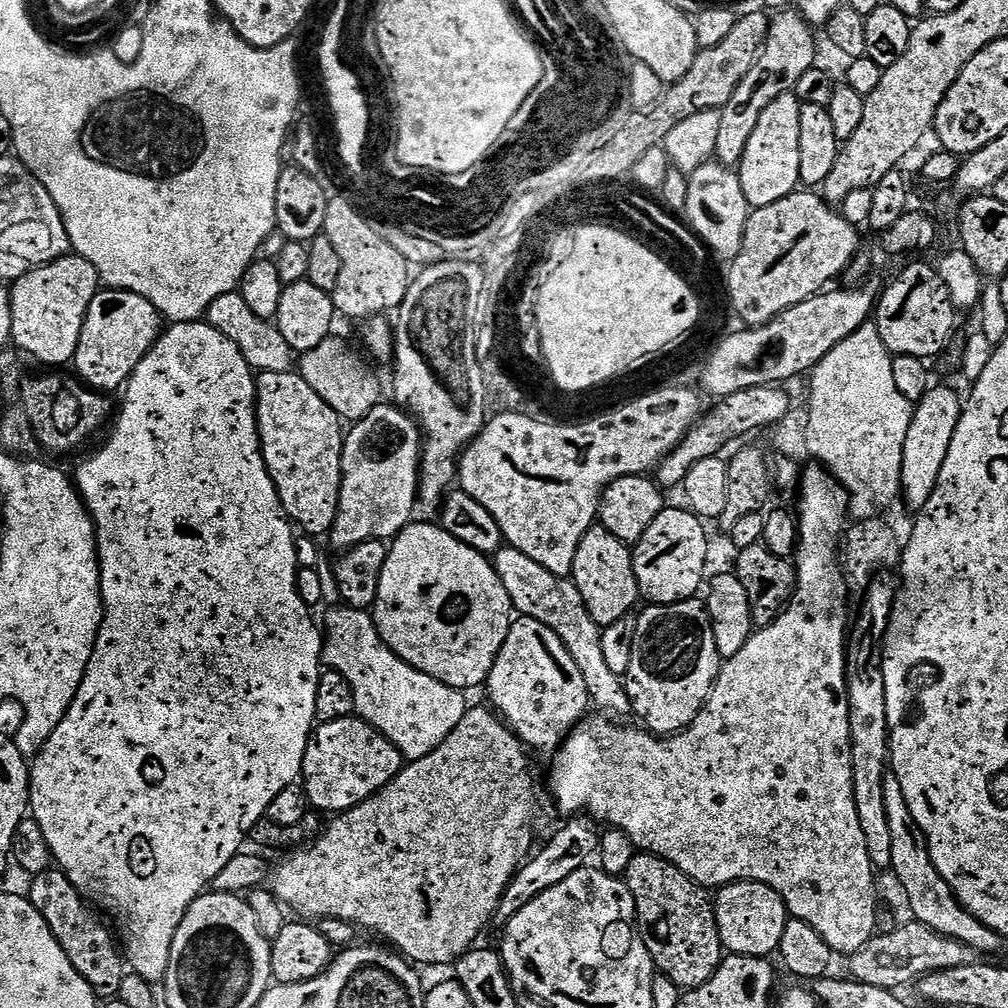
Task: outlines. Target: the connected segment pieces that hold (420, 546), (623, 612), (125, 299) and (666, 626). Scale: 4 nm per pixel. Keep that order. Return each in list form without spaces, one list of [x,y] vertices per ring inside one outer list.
[[[436,522],[410,523],[391,541],[371,614],[382,642],[386,642],[402,662],[414,666],[414,670],[422,670],[422,674],[430,674],[430,678],[438,678],[438,682],[446,686],[461,690],[476,688],[479,684],[481,687],[487,681],[514,619],[510,594],[506,594],[502,578],[498,578],[495,563],[485,553],[466,546],[466,542],[458,542],[454,534]]]
[[[593,526],[582,538],[582,542],[578,542],[578,554],[574,554],[570,579],[578,586],[578,594],[582,594],[586,610],[590,610],[590,618],[594,618],[601,629],[606,629],[618,622],[618,618],[629,615],[636,600],[641,599],[632,553],[633,549],[629,545],[614,538],[610,530],[599,526]]]
[[[121,288],[97,291],[82,322],[82,334],[78,338],[74,361],[75,375],[89,388],[105,394],[112,394],[115,388],[123,389],[132,379],[138,362],[146,358],[146,354],[159,340],[161,331],[160,311],[156,309],[154,302],[142,298],[142,294],[134,294]]]
[[[700,598],[683,600],[677,604],[653,604],[636,616],[638,634],[634,638],[634,654],[630,654],[628,672],[622,678],[632,703],[632,712],[640,715],[639,723],[657,736],[674,736],[683,732],[698,718],[708,695],[716,685],[722,658],[714,646],[712,619],[708,617],[705,601]]]

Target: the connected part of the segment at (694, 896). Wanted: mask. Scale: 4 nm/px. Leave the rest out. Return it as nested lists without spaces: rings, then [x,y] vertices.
[[[640,852],[622,877],[634,894],[636,918],[648,941],[652,961],[682,990],[697,988],[718,970],[726,949],[718,934],[713,897],[703,884],[695,884],[678,866],[650,852]]]

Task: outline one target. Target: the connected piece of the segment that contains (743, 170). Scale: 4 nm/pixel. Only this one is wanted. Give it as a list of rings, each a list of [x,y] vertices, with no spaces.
[[[792,92],[782,94],[762,110],[754,134],[750,134],[750,143],[746,154],[742,154],[738,165],[738,175],[742,182],[742,194],[746,194],[749,209],[770,206],[778,198],[786,198],[801,187],[798,174],[798,110],[801,101]]]

